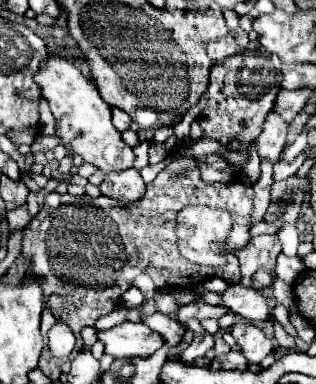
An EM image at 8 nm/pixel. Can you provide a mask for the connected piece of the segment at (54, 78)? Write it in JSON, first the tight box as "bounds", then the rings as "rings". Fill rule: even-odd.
{"bounds":[35,54,135,172],"rings":[[[49,54],[45,68],[35,74],[35,82],[41,86],[43,96],[57,120],[57,136],[73,146],[73,150],[89,164],[103,172],[121,172],[133,166],[135,154],[121,140],[121,132],[111,122],[111,106],[99,96],[95,84],[91,84],[81,70],[67,58]]]}

